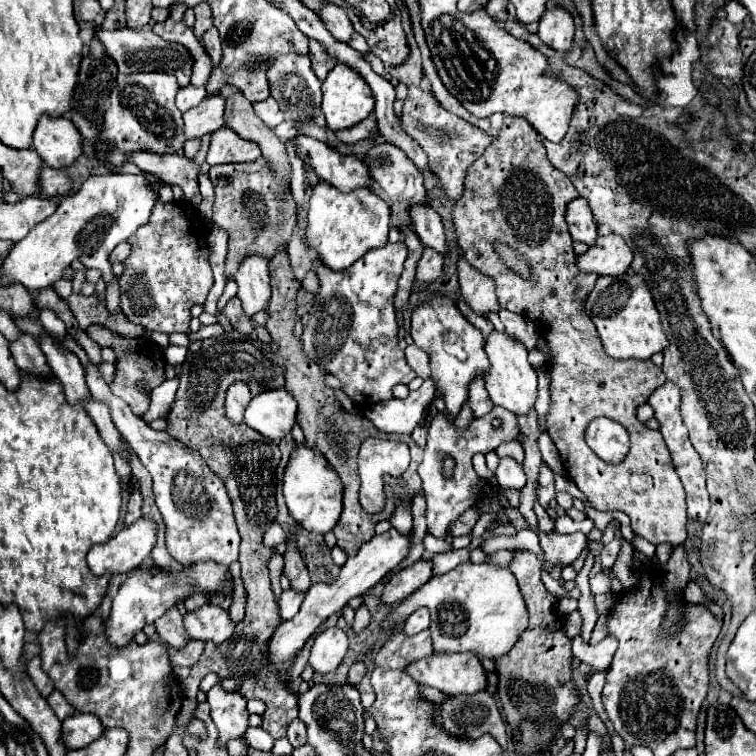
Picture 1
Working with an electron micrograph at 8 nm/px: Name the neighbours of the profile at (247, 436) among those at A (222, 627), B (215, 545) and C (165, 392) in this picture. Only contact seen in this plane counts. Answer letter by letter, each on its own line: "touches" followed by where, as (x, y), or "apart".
A: touches (222, 642)
B: touches (221, 482)
C: touches (174, 395)

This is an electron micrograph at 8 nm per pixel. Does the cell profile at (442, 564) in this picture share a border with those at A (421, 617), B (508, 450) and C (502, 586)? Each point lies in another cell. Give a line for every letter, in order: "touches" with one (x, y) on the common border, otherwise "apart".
A: apart
B: apart
C: touches (451, 569)

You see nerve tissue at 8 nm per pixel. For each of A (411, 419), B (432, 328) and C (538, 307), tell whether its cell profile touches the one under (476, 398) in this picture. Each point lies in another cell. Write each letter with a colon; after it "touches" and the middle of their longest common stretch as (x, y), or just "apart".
A: apart
B: touches (469, 384)
C: apart

